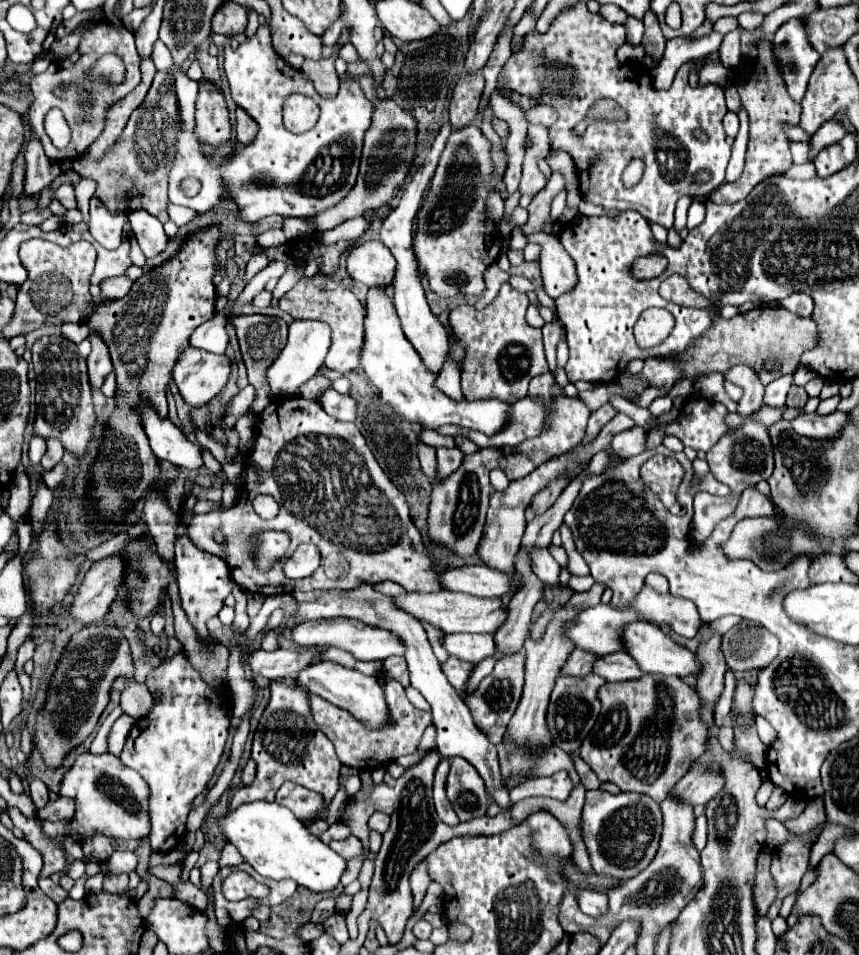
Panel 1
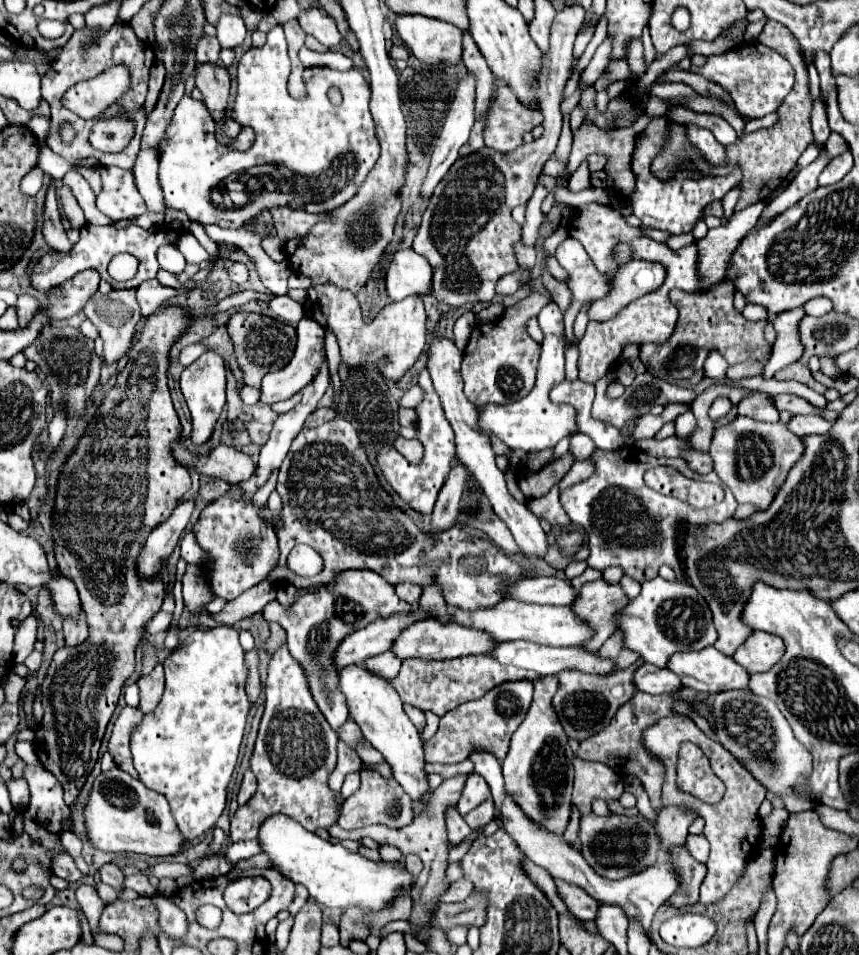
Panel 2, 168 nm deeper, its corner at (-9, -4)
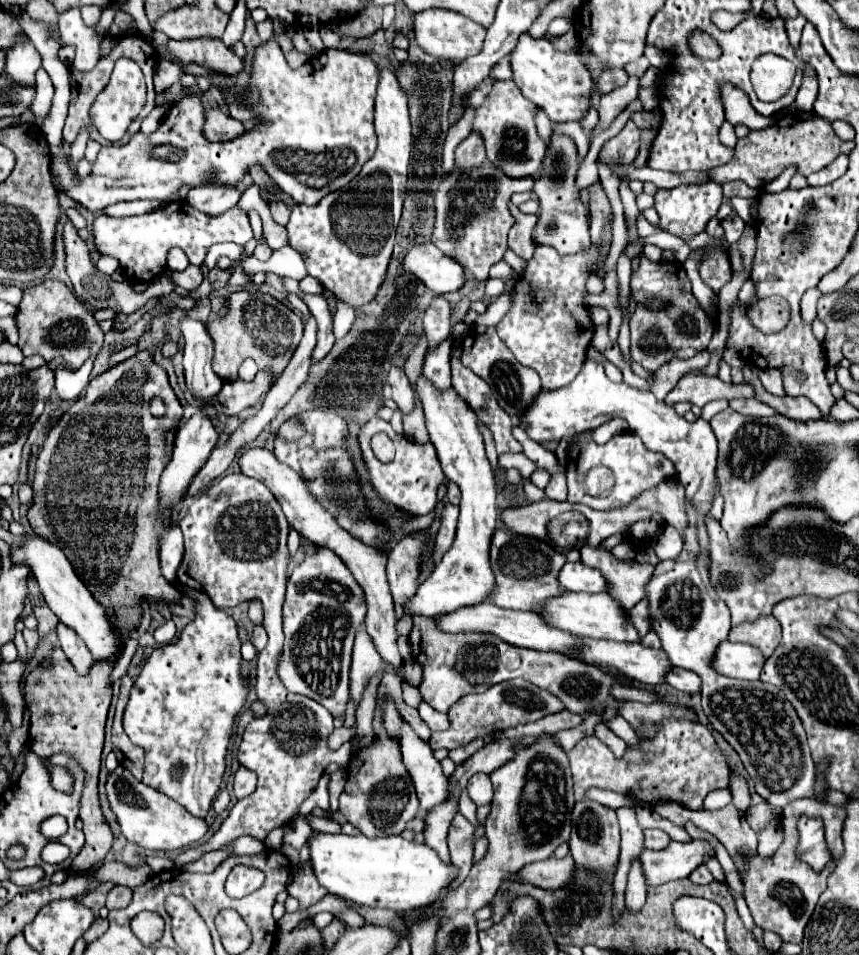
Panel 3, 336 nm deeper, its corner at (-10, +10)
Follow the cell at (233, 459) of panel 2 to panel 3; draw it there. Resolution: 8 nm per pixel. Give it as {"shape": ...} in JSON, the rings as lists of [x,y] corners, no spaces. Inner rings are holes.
{"shape":[[[248,448],[246,452],[242,452],[242,456],[238,458],[238,466],[242,470],[242,474],[246,476],[252,476],[252,478],[258,478],[260,482],[264,482],[272,494],[278,498],[288,522],[306,538],[310,538],[314,544],[318,546],[324,546],[324,548],[330,548],[332,552],[336,552],[348,566],[350,566],[350,572],[354,574],[356,582],[364,588],[364,594],[366,594],[366,604],[368,604],[368,614],[366,614],[366,620],[364,620],[364,626],[366,626],[366,632],[372,636],[374,644],[376,644],[376,650],[380,652],[382,658],[386,658],[386,662],[394,664],[394,666],[402,666],[402,658],[400,658],[400,652],[398,652],[398,646],[396,646],[396,614],[394,614],[394,604],[392,604],[392,594],[388,590],[388,582],[386,582],[386,556],[366,544],[362,544],[358,538],[350,536],[344,528],[338,526],[338,522],[334,520],[334,516],[330,512],[326,512],[318,502],[316,498],[310,494],[310,490],[306,488],[304,480],[294,472],[290,470],[290,466],[278,462],[274,458],[272,452],[264,450],[264,448]]]}

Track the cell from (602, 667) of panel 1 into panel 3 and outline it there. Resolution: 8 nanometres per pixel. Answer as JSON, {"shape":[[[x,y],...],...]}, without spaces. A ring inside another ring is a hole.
{"shape":[[[672,666],[672,668],[666,672],[664,680],[666,680],[666,684],[670,684],[670,686],[676,688],[676,690],[682,690],[682,692],[688,692],[688,694],[700,692],[700,678],[698,678],[698,674],[690,672],[690,670]]]}

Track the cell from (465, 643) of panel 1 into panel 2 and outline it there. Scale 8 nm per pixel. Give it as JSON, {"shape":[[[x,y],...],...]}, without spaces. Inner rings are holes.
{"shape":[[[515,640],[515,642],[501,642],[493,656],[501,662],[501,664],[513,664],[517,668],[525,668],[525,670],[533,670],[541,676],[553,676],[559,674],[563,670],[579,670],[579,672],[587,672],[587,674],[597,674],[597,676],[607,676],[609,672],[613,672],[613,662],[605,660],[603,656],[597,656],[597,652],[589,652],[585,648],[553,648],[553,646],[543,646],[543,644],[533,644],[533,642],[525,642],[525,640]]]}

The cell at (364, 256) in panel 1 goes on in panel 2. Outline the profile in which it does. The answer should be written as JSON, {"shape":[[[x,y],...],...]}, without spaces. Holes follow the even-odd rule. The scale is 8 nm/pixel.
{"shape":[[[399,250],[387,268],[387,294],[391,300],[403,300],[407,296],[431,294],[433,268],[425,256],[415,250]]]}

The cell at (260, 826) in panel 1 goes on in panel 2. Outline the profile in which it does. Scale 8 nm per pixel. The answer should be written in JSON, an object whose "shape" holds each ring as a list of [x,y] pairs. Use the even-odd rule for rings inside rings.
{"shape":[[[271,816],[265,820],[257,840],[283,876],[295,884],[303,884],[317,904],[325,904],[329,908],[345,910],[349,906],[357,906],[365,912],[379,912],[391,906],[393,900],[399,898],[399,892],[413,884],[413,876],[401,866],[401,862],[375,862],[357,852],[349,852],[341,844],[331,844],[305,830],[289,816]]]}

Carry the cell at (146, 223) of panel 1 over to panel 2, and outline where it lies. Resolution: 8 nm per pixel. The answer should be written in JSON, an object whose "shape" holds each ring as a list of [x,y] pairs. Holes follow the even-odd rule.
{"shape":[[[163,246],[159,250],[157,258],[159,258],[161,268],[167,270],[167,272],[171,272],[171,274],[181,274],[185,270],[185,264],[187,264],[185,258],[183,258],[183,254],[175,246]]]}

